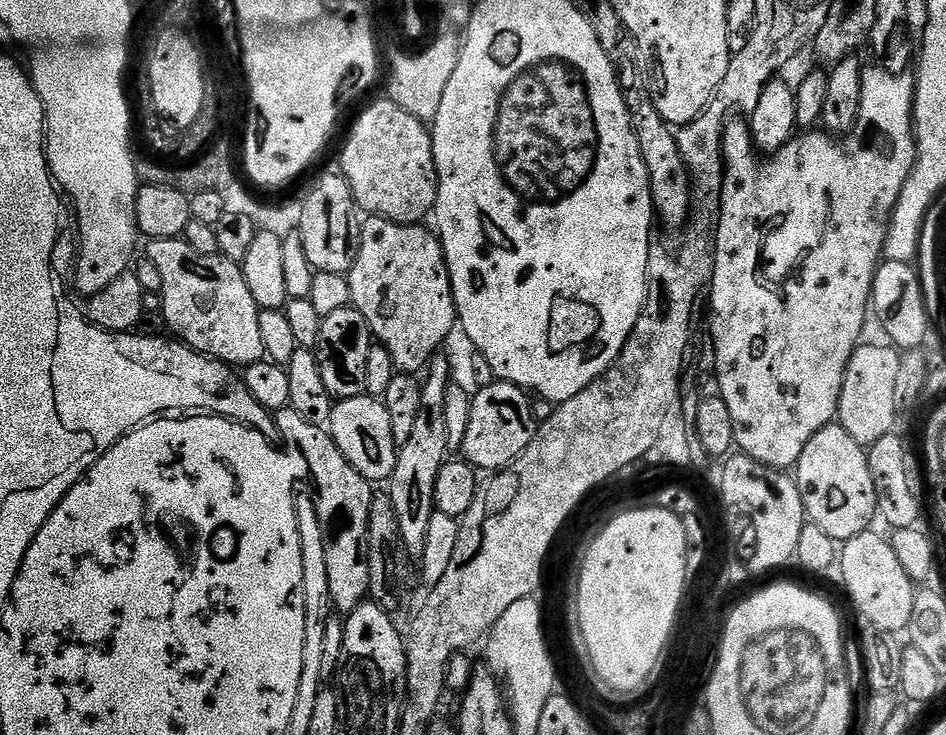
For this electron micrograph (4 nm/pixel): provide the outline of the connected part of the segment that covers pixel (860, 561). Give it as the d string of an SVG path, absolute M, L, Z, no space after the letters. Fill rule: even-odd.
M869 530L843 541L838 556L839 568L848 587L848 596L860 611L861 618L872 624L868 626L884 634L903 633L907 629L917 589L906 570L902 570L902 562L898 562L898 554L894 554L892 541L887 535L879 536L875 530Z

